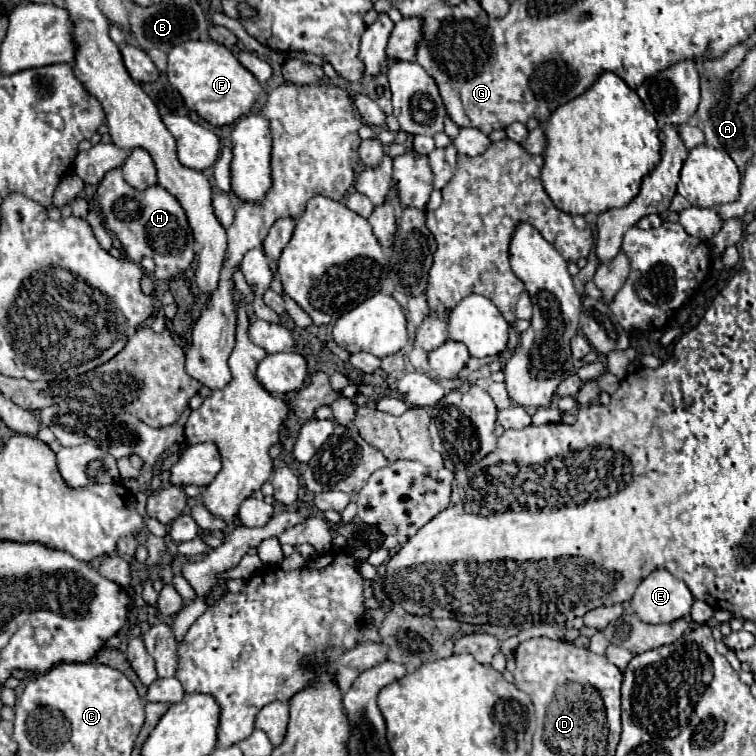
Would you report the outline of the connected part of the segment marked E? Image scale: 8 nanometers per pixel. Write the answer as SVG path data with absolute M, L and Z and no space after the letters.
M654 570L634 592L632 610L646 624L674 622L690 616L694 596L688 586L668 570Z

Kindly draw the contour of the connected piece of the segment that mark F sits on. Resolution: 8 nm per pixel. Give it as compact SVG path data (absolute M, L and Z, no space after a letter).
M188 40L178 44L168 54L168 80L180 92L184 104L212 126L226 126L248 114L262 92L260 82L246 70L238 58L214 40Z

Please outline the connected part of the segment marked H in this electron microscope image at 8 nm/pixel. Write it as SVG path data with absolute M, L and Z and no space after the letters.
M114 168L106 172L98 184L96 200L104 218L104 226L118 238L124 254L134 262L140 262L144 256L152 258L156 264L154 276L158 280L174 278L192 266L198 244L192 236L184 208L168 190L156 184L140 192L124 182L120 168Z

